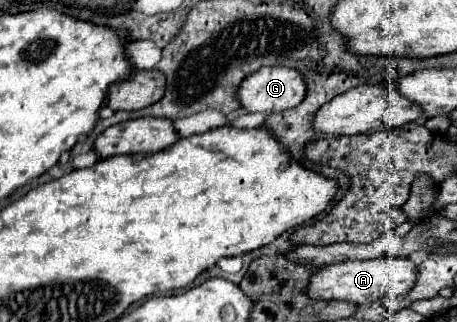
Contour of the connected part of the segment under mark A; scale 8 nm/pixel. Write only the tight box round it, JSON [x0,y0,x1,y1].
[310,258,418,304]

